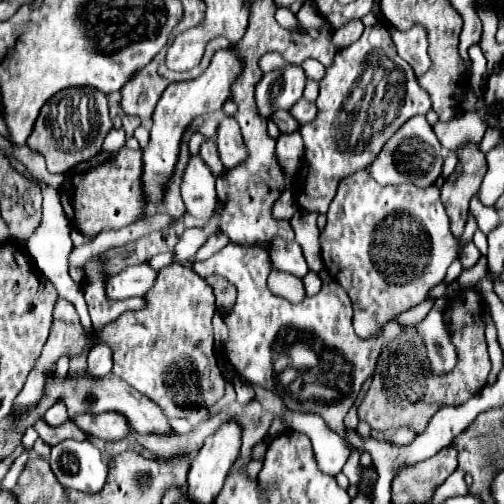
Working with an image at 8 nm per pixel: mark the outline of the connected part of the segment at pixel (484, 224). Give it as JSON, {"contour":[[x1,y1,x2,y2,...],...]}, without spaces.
{"contour":[[474,196,470,200,470,212,476,216,476,222,478,222,478,228,488,234,490,230,494,230,498,224,500,224,500,216,494,208,484,208,478,200,478,196]]}

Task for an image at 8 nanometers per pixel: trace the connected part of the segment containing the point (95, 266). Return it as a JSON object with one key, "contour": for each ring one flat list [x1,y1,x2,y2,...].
{"contour":[[94,258,86,264,88,286,86,286,84,298,86,298,86,304,88,304,88,312,90,312,94,330,102,330,106,324,114,322,126,310,140,308,140,298,128,298,128,300,114,302,106,296,106,292,104,292,106,280,100,272,102,264,104,264,104,260,100,260,100,258]]}

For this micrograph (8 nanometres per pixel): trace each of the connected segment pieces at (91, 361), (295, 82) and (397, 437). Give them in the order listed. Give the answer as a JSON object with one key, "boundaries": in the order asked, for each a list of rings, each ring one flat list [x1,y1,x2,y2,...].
{"boundaries":[[[96,344,88,354,88,372,92,376,104,376,112,370,112,350,106,344]],[[288,66,280,72,270,72,262,76,256,86,256,106,258,114,264,120,270,120,274,110,290,110,300,98,304,90,306,74,300,66]],[[405,426,403,428,400,428,394,436,387,440,387,442,399,446,408,445,414,440,415,437,416,434,414,430,408,426]]]}

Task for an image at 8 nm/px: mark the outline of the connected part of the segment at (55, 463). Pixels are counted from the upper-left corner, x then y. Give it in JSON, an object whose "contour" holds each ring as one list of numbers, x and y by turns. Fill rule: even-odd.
{"contour":[[64,440,56,446,52,446,50,466,52,466,52,472,56,474,58,482,64,488,76,488,78,492,100,492,104,488,106,476,108,476,108,466,106,466,100,450,90,440,84,440,84,442]]}

